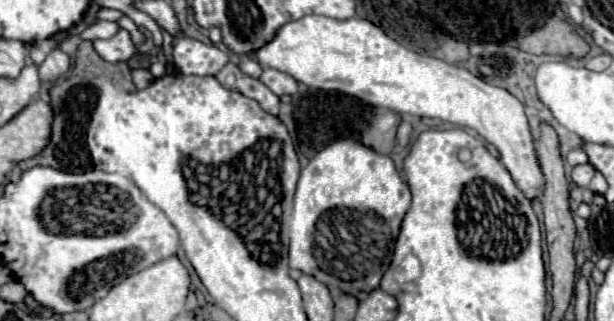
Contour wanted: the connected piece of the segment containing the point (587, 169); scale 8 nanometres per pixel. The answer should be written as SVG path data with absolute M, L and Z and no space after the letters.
M590 164L574 166L574 170L572 170L572 182L574 182L576 186L588 186L590 180L592 180L592 176L594 176L594 172L596 172L596 170L594 170Z

